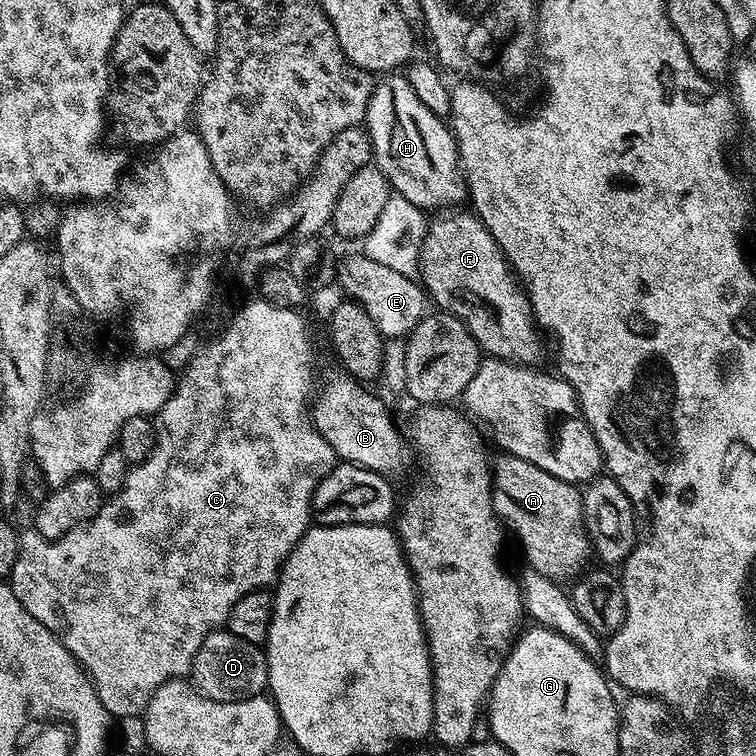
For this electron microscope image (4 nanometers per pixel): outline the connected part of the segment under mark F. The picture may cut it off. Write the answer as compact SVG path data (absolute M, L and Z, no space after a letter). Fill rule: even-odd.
M464 210L445 211L445 216L425 227L419 283L439 311L453 314L465 323L485 355L535 365L542 346L532 305L488 227L471 211L460 211Z

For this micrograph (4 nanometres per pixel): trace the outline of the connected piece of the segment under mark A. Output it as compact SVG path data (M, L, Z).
M507 454L497 457L490 464L492 505L505 529L516 535L528 559L527 567L557 582L579 577L589 567L588 559L591 561L594 556L584 528L581 489L562 478L554 478L554 474L546 474L534 462Z

